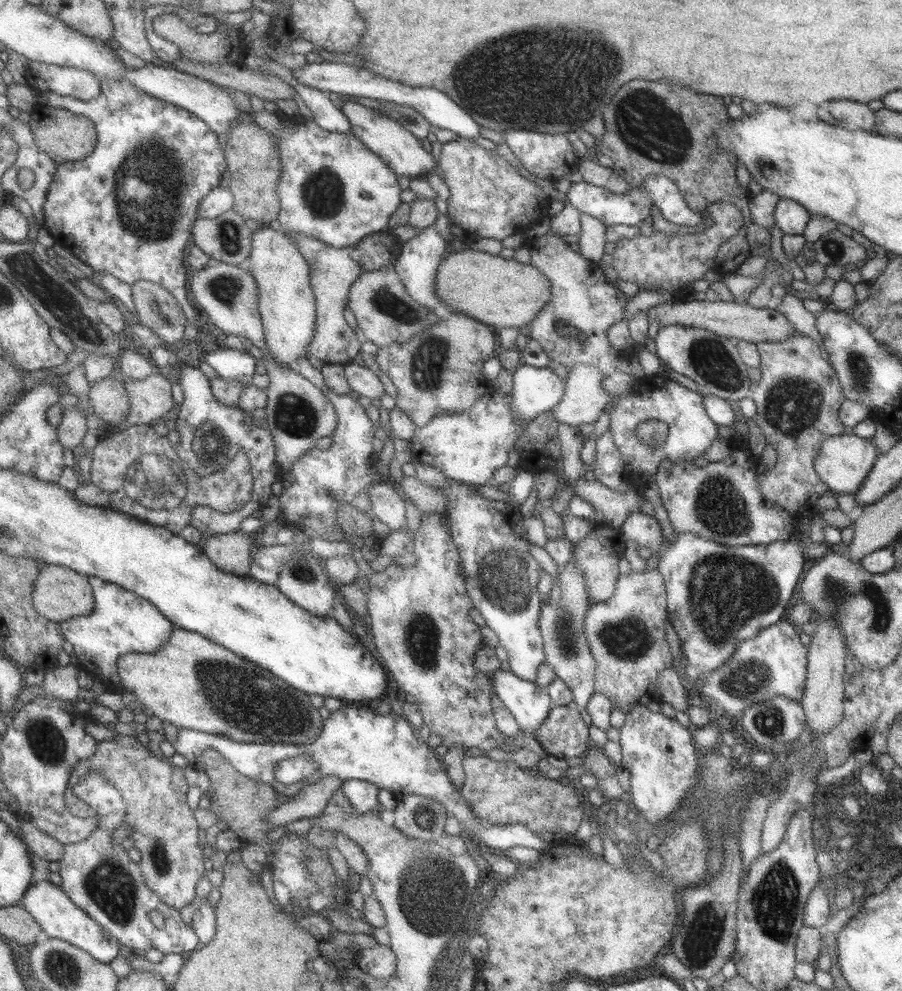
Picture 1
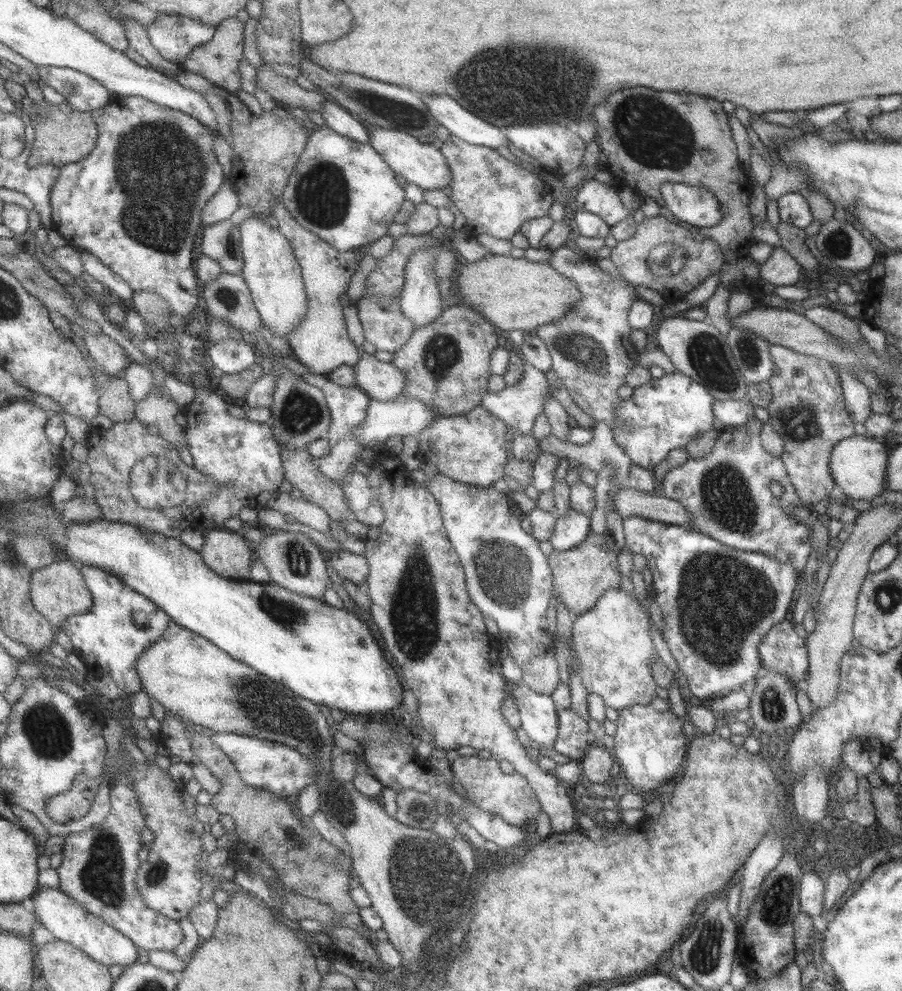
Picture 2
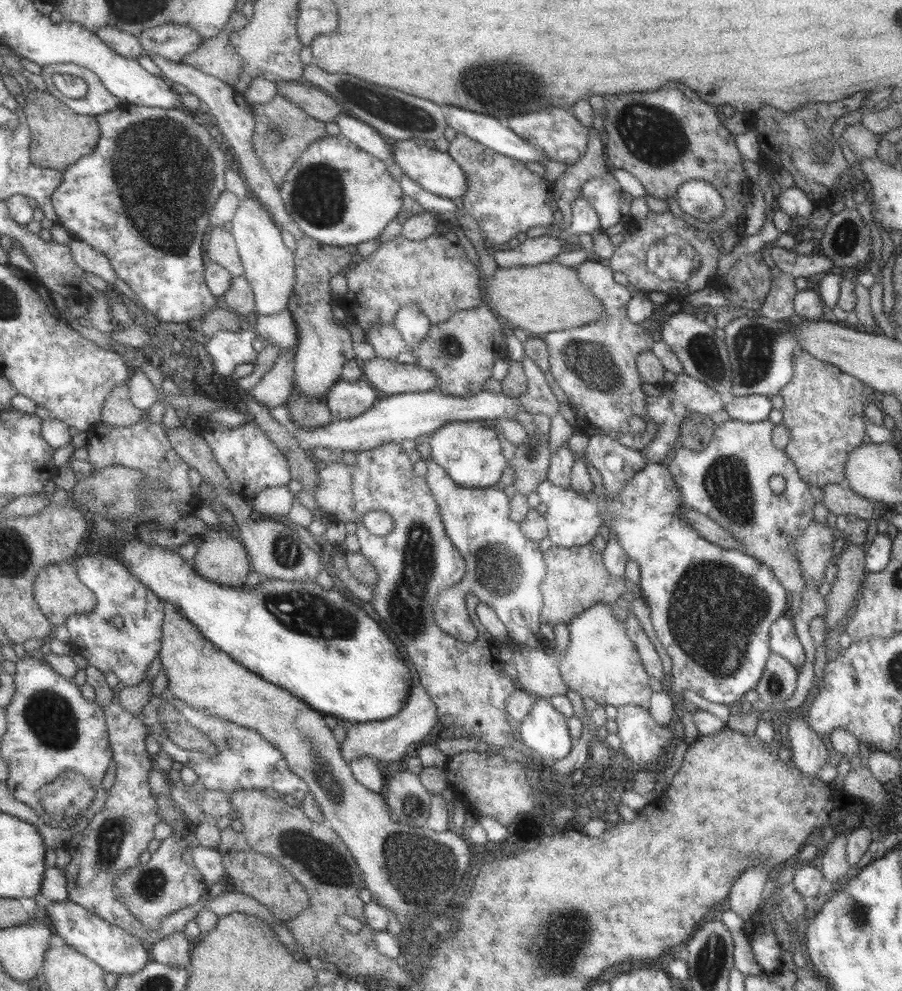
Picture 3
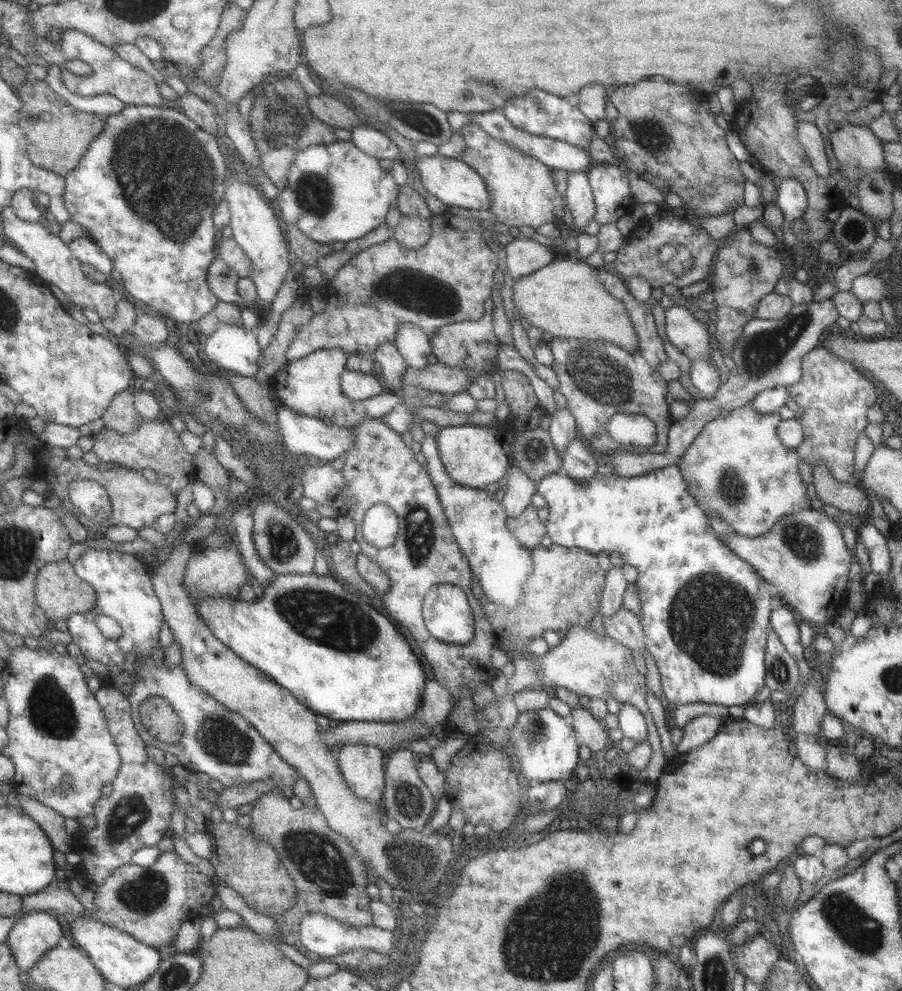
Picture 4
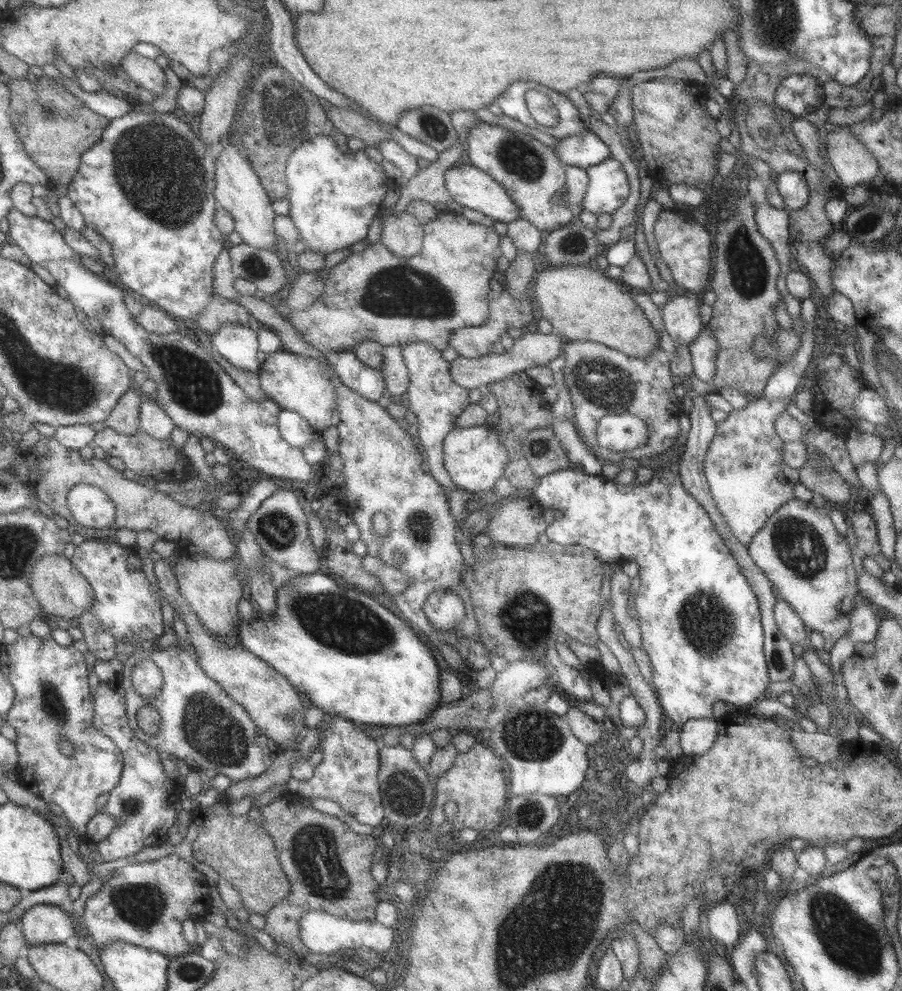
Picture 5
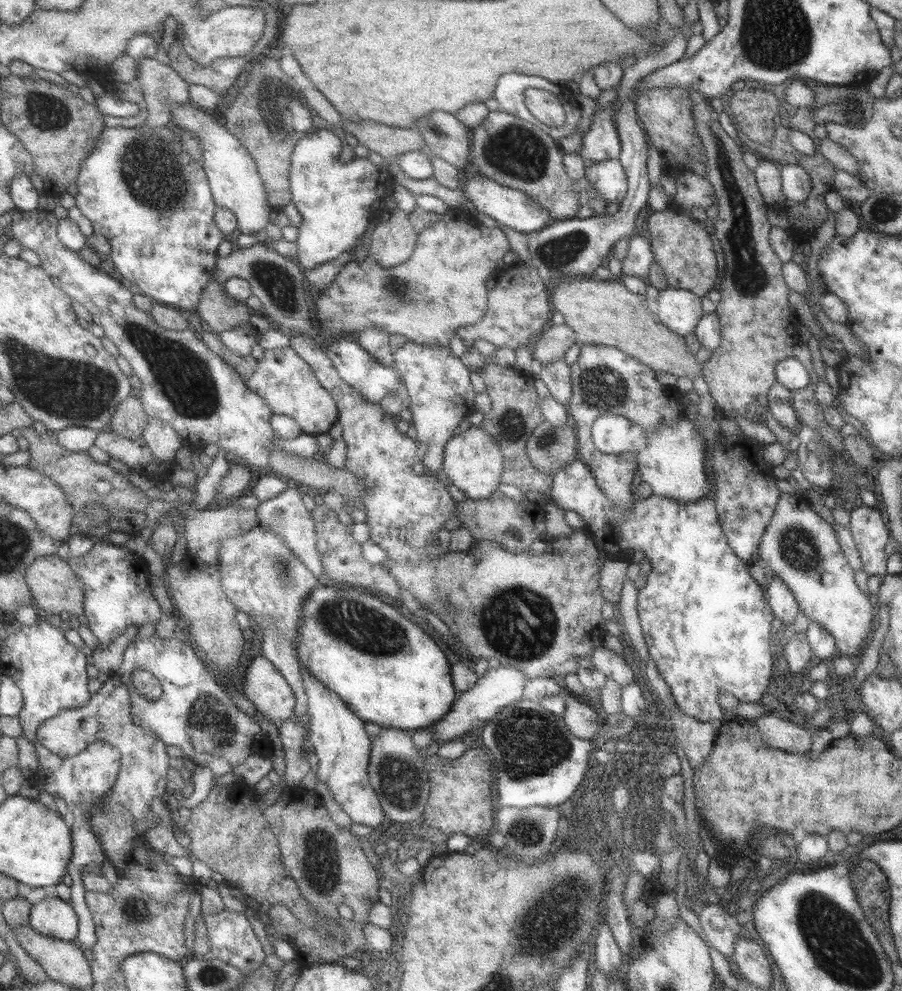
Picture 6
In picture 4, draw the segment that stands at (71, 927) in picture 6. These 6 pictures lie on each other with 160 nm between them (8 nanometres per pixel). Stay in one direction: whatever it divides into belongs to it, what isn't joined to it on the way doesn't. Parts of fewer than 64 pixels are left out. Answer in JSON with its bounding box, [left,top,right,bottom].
[7,911,63,971]

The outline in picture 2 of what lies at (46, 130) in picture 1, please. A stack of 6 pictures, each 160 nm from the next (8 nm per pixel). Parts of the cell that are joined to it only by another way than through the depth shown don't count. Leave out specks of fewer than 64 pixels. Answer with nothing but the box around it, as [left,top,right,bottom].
[29,100,100,169]

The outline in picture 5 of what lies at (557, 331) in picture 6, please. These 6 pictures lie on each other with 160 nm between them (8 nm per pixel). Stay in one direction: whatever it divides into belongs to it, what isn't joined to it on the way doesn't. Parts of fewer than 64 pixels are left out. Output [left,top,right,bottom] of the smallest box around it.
[450,330,566,391]

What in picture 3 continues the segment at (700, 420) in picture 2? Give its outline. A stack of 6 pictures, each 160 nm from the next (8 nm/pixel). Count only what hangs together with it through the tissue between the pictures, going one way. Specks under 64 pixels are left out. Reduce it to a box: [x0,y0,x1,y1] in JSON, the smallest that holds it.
[638,373,724,463]

